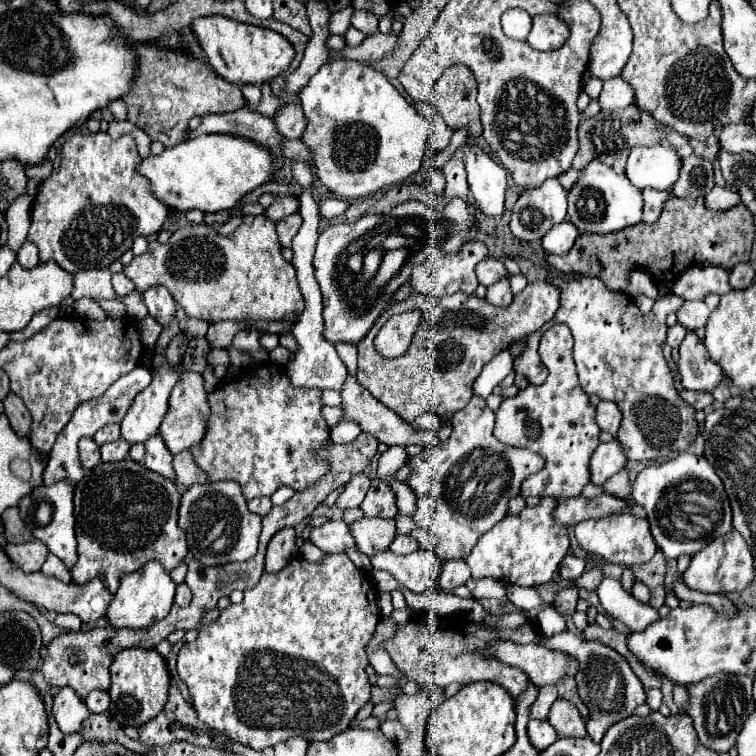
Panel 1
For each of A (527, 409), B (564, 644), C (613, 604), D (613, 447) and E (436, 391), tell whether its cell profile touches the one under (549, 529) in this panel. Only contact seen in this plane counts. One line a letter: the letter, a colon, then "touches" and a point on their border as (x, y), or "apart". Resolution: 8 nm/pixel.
A: touches (548, 497)
B: apart
C: apart
D: apart
E: apart

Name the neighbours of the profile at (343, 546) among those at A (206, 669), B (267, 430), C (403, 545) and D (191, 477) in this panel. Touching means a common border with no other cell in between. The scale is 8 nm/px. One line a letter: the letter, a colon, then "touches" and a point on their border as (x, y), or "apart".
A: touches (336, 553)
B: apart
C: apart
D: apart

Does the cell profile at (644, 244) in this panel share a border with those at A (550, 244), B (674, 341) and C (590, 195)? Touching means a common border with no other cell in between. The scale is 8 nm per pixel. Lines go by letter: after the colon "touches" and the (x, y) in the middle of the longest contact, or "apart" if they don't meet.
A: touches (567, 252)
B: apart
C: touches (612, 233)

